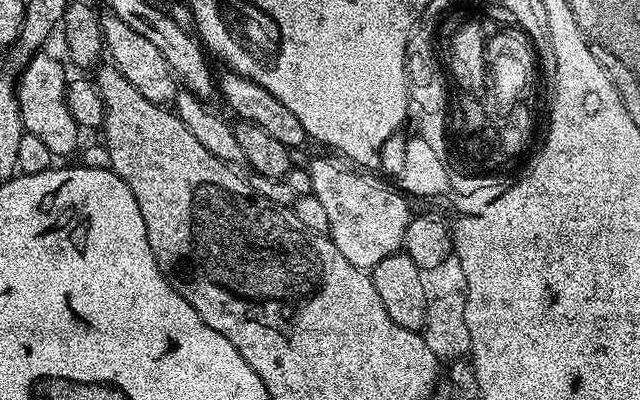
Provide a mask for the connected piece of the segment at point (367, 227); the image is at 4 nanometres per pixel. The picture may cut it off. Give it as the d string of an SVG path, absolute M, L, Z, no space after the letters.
M314 158L307 167L313 186L312 194L319 197L323 210L327 212L327 234L335 249L339 249L339 253L343 253L343 257L347 257L351 265L371 269L379 265L383 257L391 257L402 250L411 218L410 200L400 190L397 192L383 180L376 179L373 173L362 173L345 167L340 167L329 159Z

